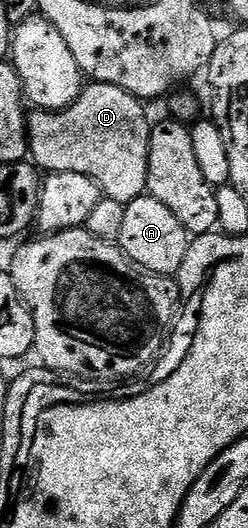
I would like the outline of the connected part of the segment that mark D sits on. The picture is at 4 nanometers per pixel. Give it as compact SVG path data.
M88 83L67 108L59 112L35 110L27 117L29 156L44 173L85 174L99 184L104 197L131 204L147 192L149 142L153 131L144 105L125 90Z

